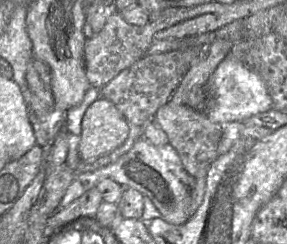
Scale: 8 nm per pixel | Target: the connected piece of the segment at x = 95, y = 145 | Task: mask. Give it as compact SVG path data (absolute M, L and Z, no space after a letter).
M100 96L87 108L82 120L79 143L80 163L75 170L75 175L89 172L90 170L83 170L84 164L93 163L101 157L108 156L122 146L128 137L128 133L128 124L117 107L108 99Z

